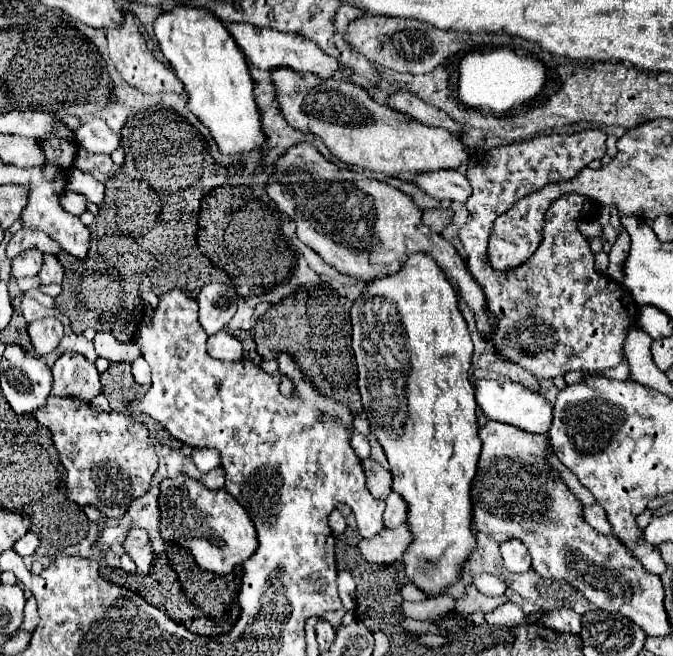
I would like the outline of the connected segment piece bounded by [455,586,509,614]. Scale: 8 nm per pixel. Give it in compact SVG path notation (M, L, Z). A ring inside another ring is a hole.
M467 586L463 600L457 600L455 608L457 608L459 612L469 612L469 614L473 614L473 612L477 612L477 610L481 610L481 612L487 614L487 612L491 612L495 606L503 606L505 602L509 602L507 596L489 598L489 596L481 594L475 586Z

